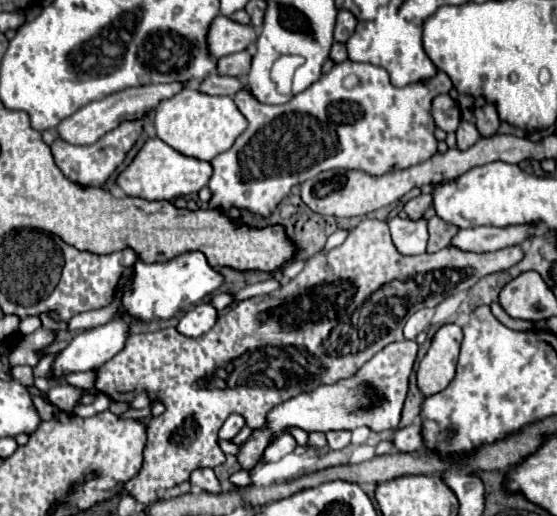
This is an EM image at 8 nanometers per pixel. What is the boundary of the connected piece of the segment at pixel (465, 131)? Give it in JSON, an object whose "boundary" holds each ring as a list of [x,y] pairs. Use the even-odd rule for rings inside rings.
{"boundary":[[[462,122],[460,128],[456,130],[456,136],[458,136],[458,150],[468,150],[470,146],[474,146],[480,138],[476,126],[472,122]]]}

